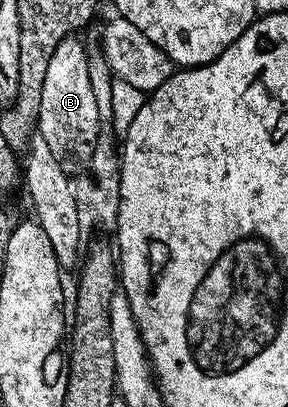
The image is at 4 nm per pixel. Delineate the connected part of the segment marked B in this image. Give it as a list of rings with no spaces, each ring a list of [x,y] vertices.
[[[79,38],[63,39],[58,49],[54,49],[54,57],[50,57],[46,81],[42,81],[42,105],[36,126],[42,139],[50,145],[54,157],[68,173],[79,173],[88,166],[98,138],[98,106],[90,85],[85,44]]]

